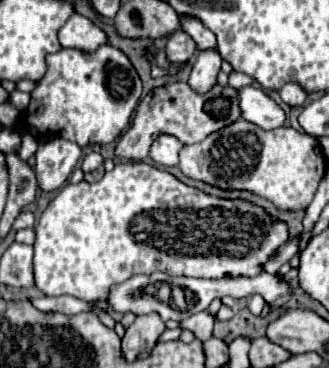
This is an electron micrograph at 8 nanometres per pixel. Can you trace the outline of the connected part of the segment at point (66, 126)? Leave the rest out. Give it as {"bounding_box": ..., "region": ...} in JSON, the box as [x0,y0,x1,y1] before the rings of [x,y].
{"bounding_box":[18,45,142,147],"region":[[[100,45],[96,51],[86,53],[80,49],[60,49],[52,55],[48,55],[46,59],[46,73],[44,79],[40,79],[34,87],[34,91],[30,93],[30,103],[28,107],[22,111],[20,119],[18,119],[18,127],[22,131],[28,131],[28,125],[36,131],[40,137],[46,137],[46,133],[50,137],[62,137],[68,141],[78,143],[80,147],[84,145],[108,145],[112,143],[130,123],[130,117],[138,105],[142,93],[142,81],[136,73],[136,69],[132,67],[130,59],[116,47],[112,45]]]}

